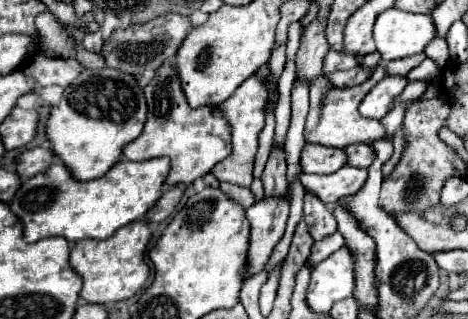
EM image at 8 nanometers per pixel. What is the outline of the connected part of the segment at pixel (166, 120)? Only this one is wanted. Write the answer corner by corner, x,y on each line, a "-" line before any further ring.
164,63
156,71
156,79
144,87
144,95
148,103
148,119
134,143
124,145
122,155
126,159
146,161
156,157
170,157
170,173
166,177
166,185
174,187
190,185
194,179
204,177
218,161
230,155
230,127
226,127
226,119
218,115
216,107
188,107
178,77
174,77
172,63

